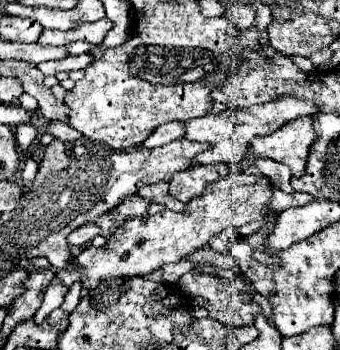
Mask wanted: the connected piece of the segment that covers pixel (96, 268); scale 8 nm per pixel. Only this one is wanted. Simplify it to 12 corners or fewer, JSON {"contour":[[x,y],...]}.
{"contour":[[230,173],[188,203],[130,219],[56,273],[40,325],[86,291],[176,263],[262,219],[266,177]]}

